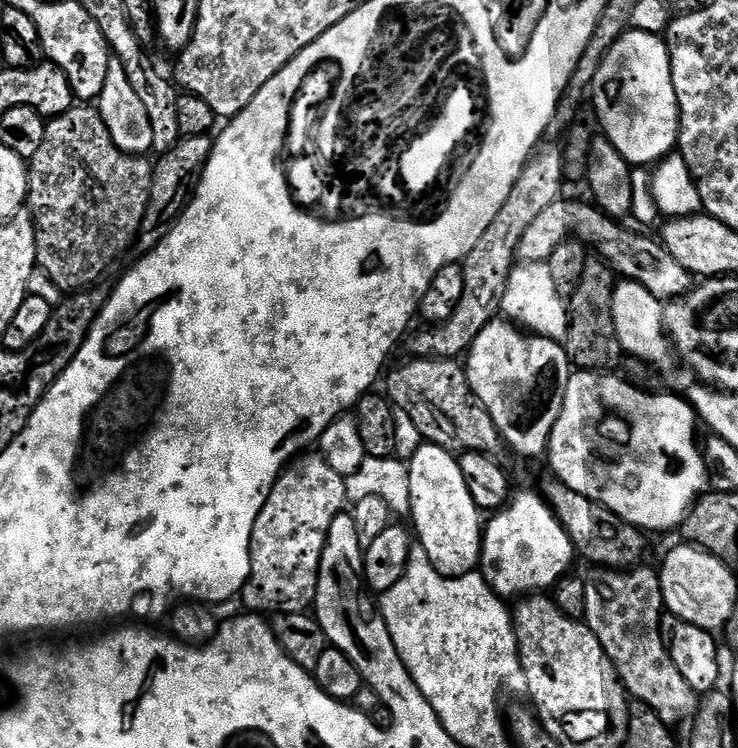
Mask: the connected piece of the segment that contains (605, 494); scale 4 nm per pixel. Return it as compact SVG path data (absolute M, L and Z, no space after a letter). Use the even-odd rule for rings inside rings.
M576 370L569 375L562 393L564 405L555 413L556 421L548 436L546 461L556 471L553 472L555 479L570 486L570 490L578 490L578 494L586 494L586 498L614 510L614 514L635 528L649 533L679 529L693 504L710 488L708 461L698 440L696 444L696 409L687 399L647 396L642 389L608 375L612 374L600 370Z

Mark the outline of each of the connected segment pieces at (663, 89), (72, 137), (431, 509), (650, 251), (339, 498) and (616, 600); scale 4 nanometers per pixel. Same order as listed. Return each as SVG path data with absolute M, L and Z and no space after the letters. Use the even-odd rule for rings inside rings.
M629 30L610 46L590 89L594 109L603 135L633 166L652 166L677 147L680 139L680 111L674 94L674 78L670 78L670 54L667 43L654 34Z
M73 106L61 116L53 116L46 123L46 138L38 154L28 164L27 207L36 225L36 262L60 288L61 293L75 294L91 289L104 276L104 271L123 254L128 243L140 232L140 224L150 202L153 161L144 156L131 156L110 138L106 122L102 122L99 107Z
M424 442L407 461L407 466L412 507L410 521L418 546L426 550L426 558L430 558L438 574L465 576L477 571L482 539L482 509L474 502L474 498L470 498L459 459L442 446Z
M567 198L550 202L550 206L546 206L538 218L534 218L533 224L526 226L526 234L522 234L522 242L518 242L516 255L525 264L547 262L557 246L571 238L579 240L600 259L605 260L617 277L646 286L646 290L650 290L650 294L662 302L676 300L694 287L692 273L683 268L677 259L670 258L659 239L652 237L651 240L644 232L630 230L595 205L586 206Z
M301 454L281 472L276 485L266 498L266 506L254 522L252 545L250 546L250 574L244 583L242 601L245 609L256 614L275 614L278 612L308 612L316 603L318 590L318 570L322 562L322 550L326 546L326 534L330 534L330 522L345 511L349 503L348 485L345 477L333 470L319 454Z
M637 566L627 570L596 570L586 583L586 614L584 620L588 628L594 630L598 642L602 642L602 650L614 662L616 673L624 684L624 691L632 700L640 700L650 710L654 710L664 723L669 726L677 726L684 719L691 717L698 707L697 693L678 674L678 666L670 658L667 648L664 647L664 639L660 633L660 618L665 611L663 592L660 589L660 577L657 569Z

